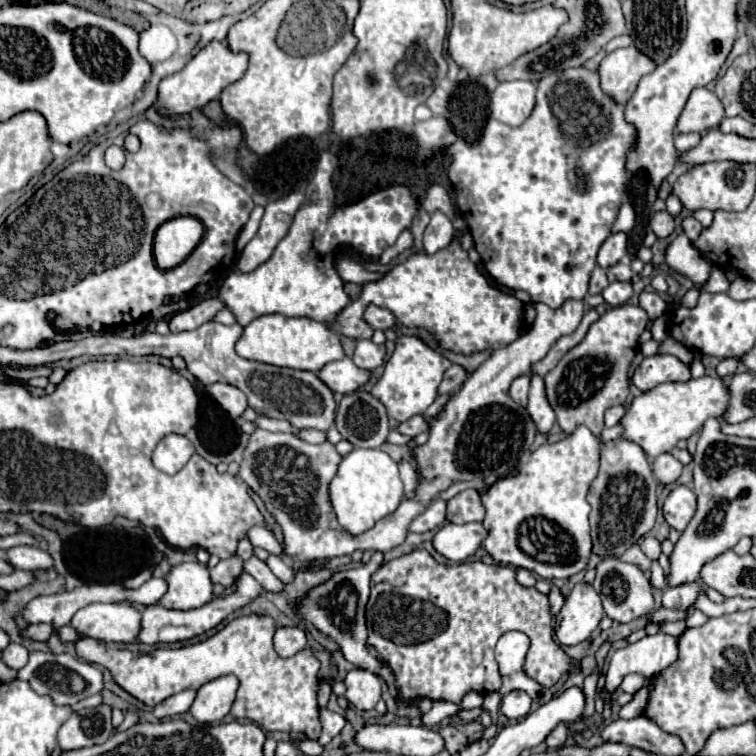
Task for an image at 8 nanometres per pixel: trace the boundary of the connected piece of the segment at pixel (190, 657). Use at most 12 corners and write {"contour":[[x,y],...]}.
{"contour":[[270,616],[152,654],[74,642],[150,708],[234,674],[230,710],[268,732],[320,736],[320,662],[280,658]]}

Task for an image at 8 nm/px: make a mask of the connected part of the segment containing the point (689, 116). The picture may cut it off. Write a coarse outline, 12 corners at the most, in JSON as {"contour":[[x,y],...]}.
{"contour":[[696,88],[676,134],[716,128],[724,110],[714,92]]}

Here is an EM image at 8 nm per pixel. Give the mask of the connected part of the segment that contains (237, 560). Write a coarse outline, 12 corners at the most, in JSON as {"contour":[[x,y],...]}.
{"contour":[[242,558],[220,560],[210,578],[214,584],[230,586],[242,574]]}

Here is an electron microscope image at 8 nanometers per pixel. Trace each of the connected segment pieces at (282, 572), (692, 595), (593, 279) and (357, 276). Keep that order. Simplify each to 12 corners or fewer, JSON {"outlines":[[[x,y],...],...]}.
{"outlines":[[[270,556],[266,564],[288,584],[296,572],[282,556]],[[698,582],[668,586],[662,606],[686,610],[706,590]],[[596,266],[588,294],[600,294],[608,286],[606,270]],[[336,260],[336,270],[346,282],[372,282],[382,276],[368,272],[354,260]]]}

